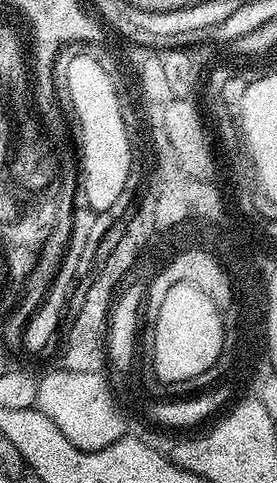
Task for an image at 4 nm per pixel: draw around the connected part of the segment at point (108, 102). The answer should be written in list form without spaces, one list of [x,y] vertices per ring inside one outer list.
[[[79,55],[67,67],[71,115],[82,126],[82,136],[78,139],[78,164],[82,169],[82,187],[93,212],[108,212],[110,206],[121,196],[127,178],[130,177],[131,148],[122,118],[118,94],[110,74],[102,70],[98,60],[89,55]]]

